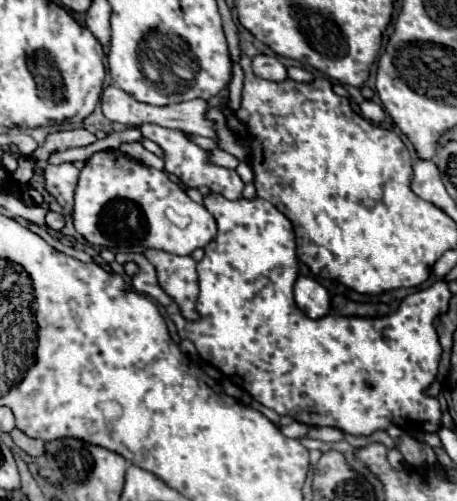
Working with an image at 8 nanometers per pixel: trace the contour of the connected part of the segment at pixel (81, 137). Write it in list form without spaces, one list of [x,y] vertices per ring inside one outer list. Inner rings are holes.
[[[74,128],[74,130],[60,130],[60,132],[52,132],[46,136],[46,142],[42,146],[38,146],[38,150],[34,152],[36,160],[48,160],[48,156],[54,150],[64,150],[64,148],[76,148],[76,146],[88,146],[96,142],[96,136],[84,128]]]

